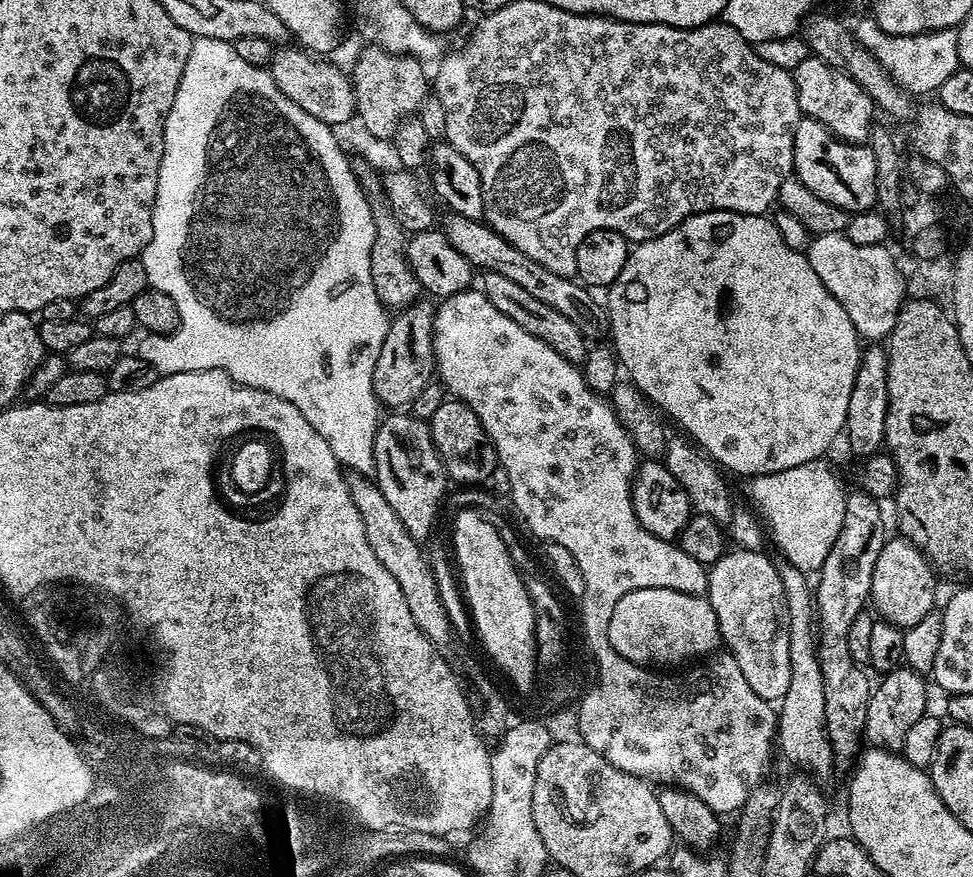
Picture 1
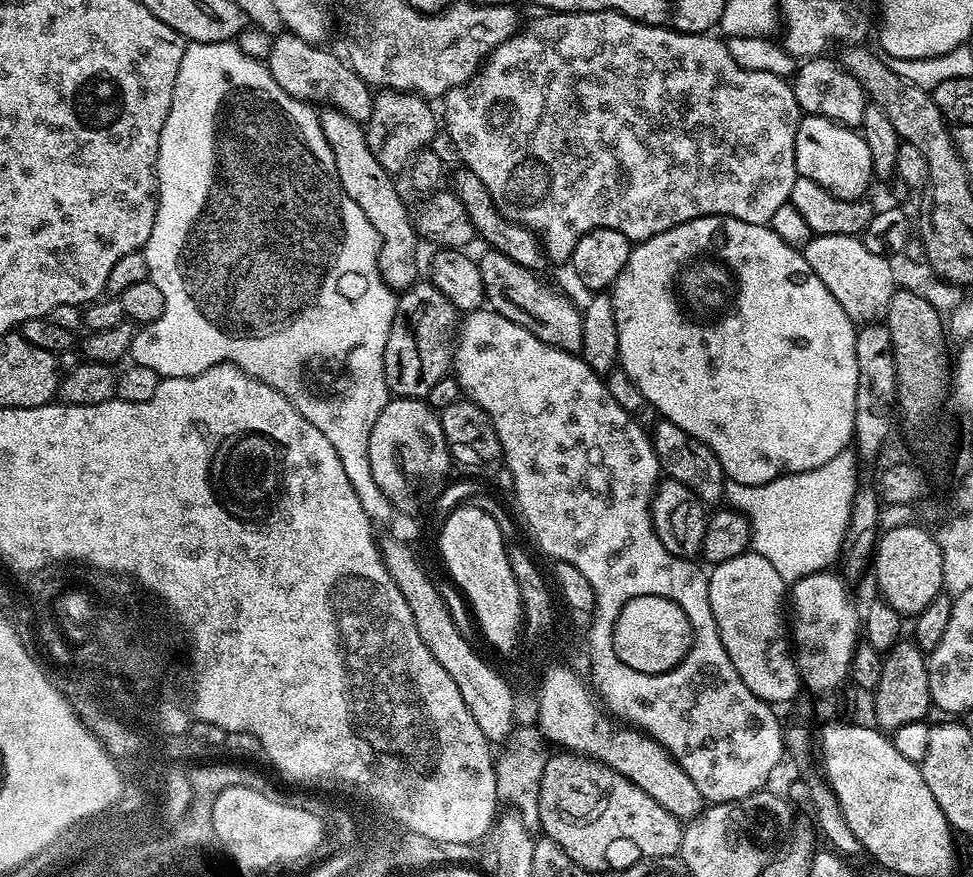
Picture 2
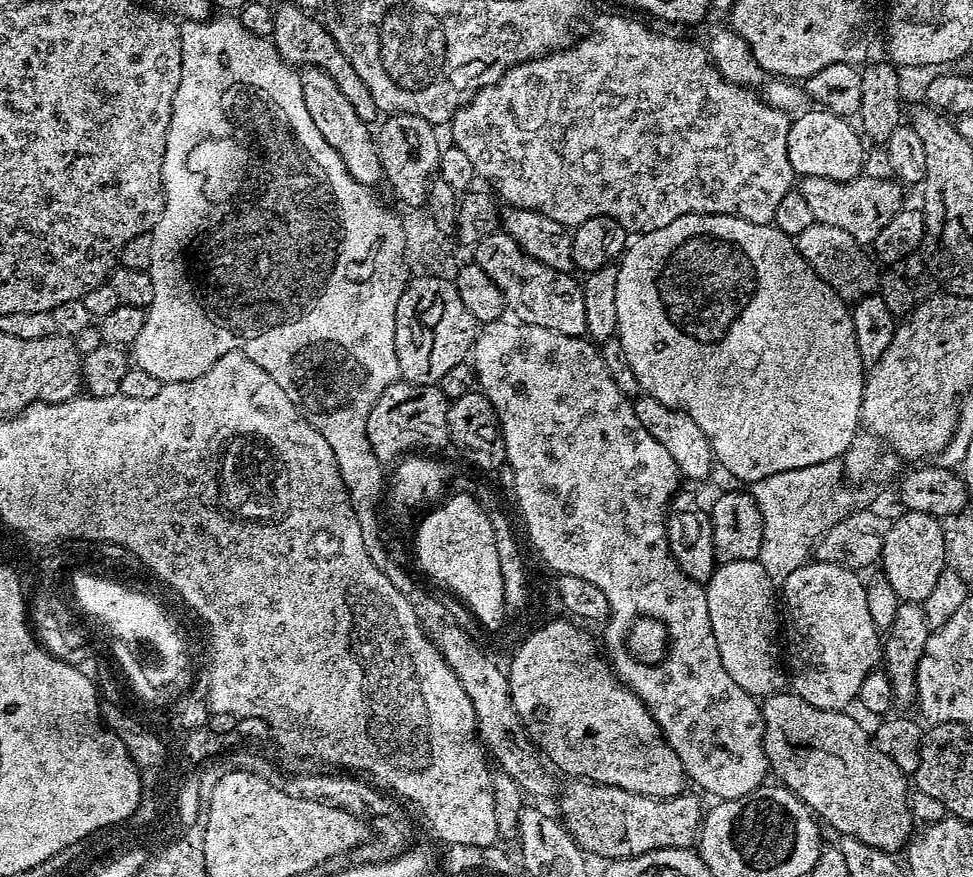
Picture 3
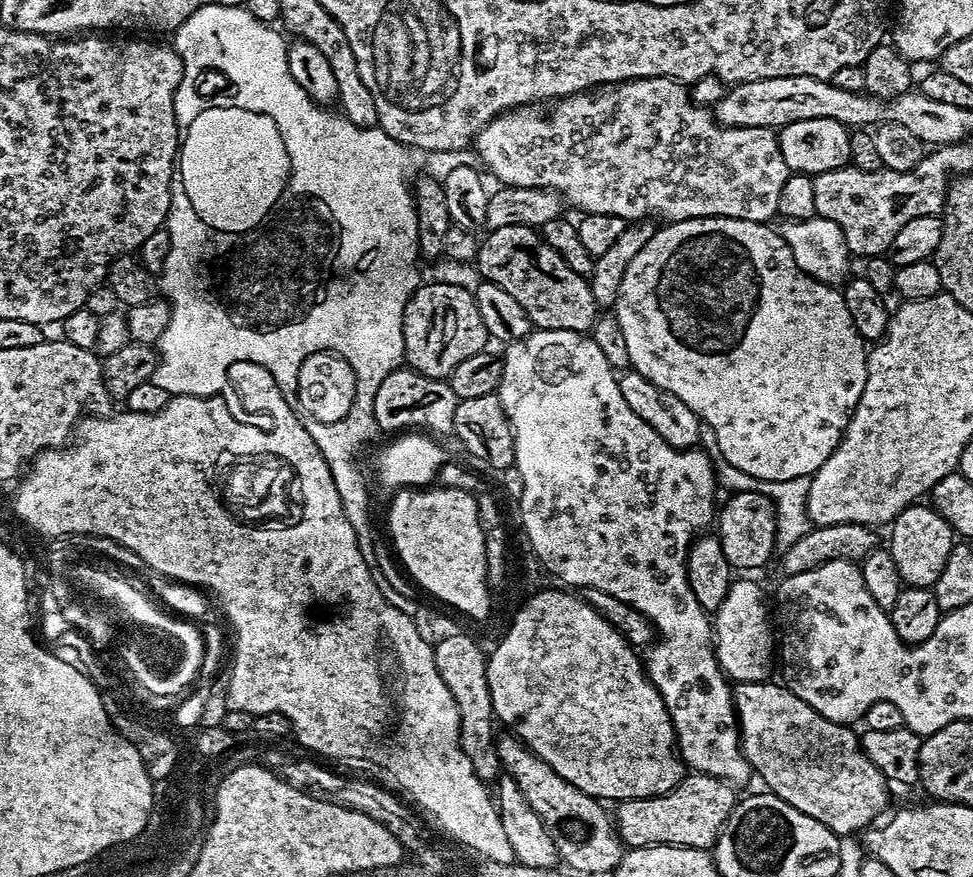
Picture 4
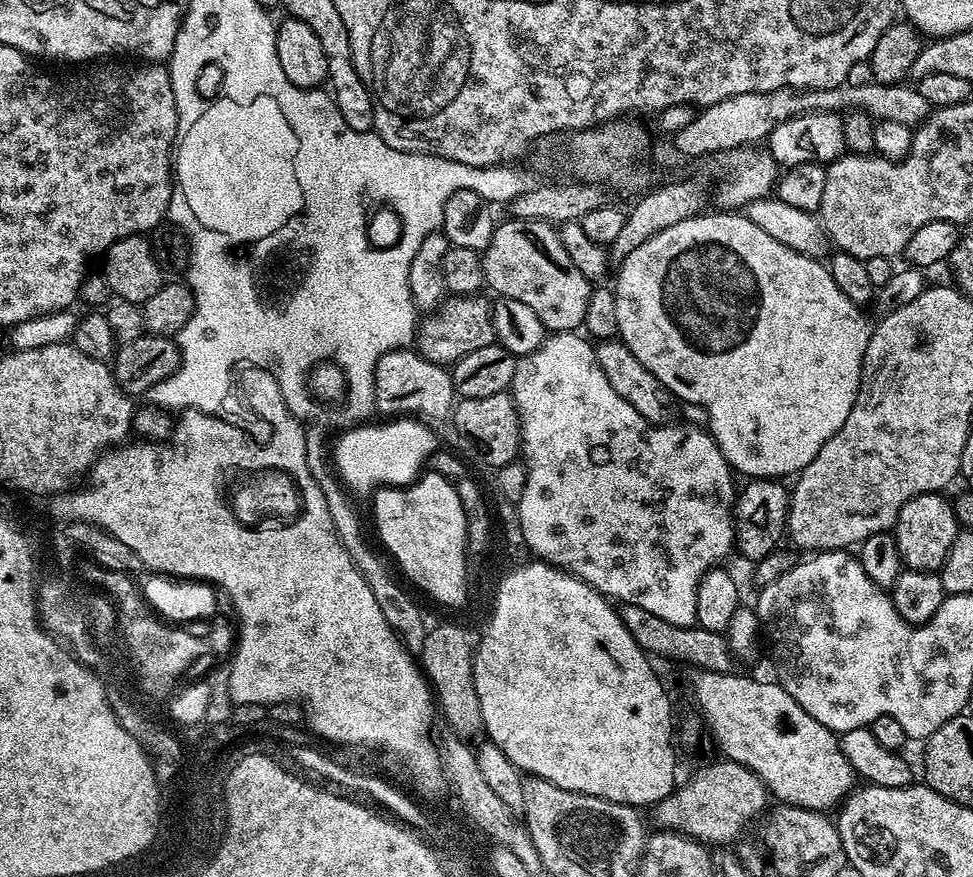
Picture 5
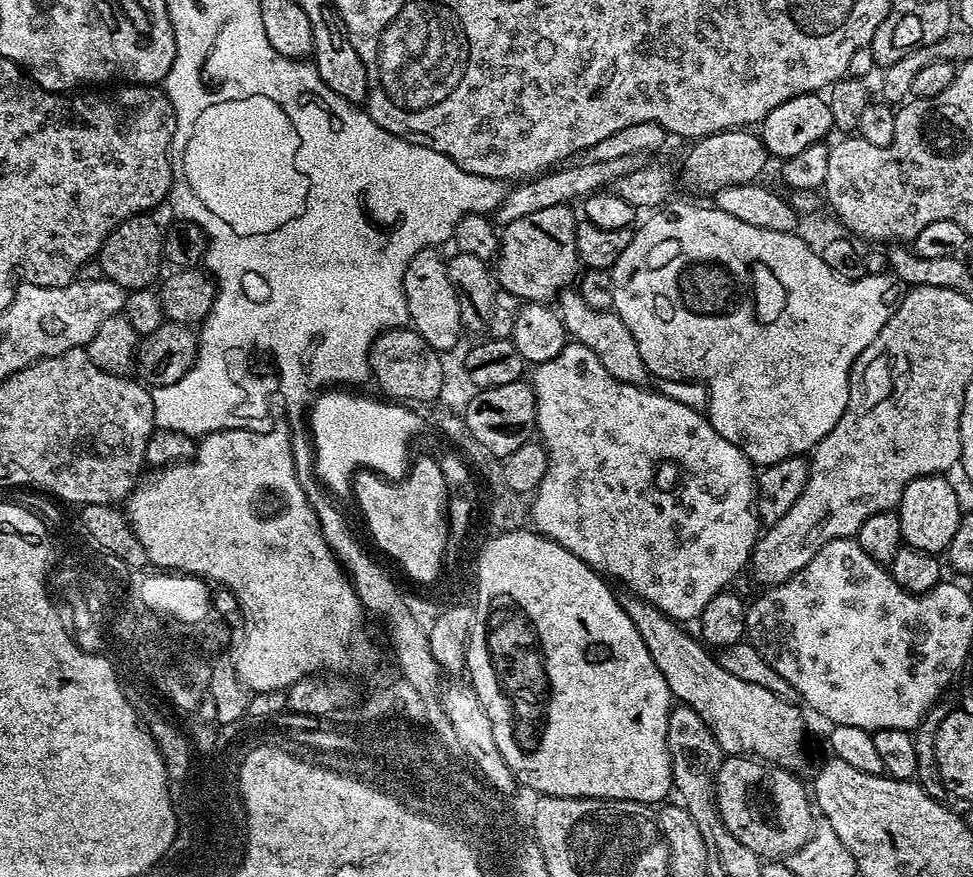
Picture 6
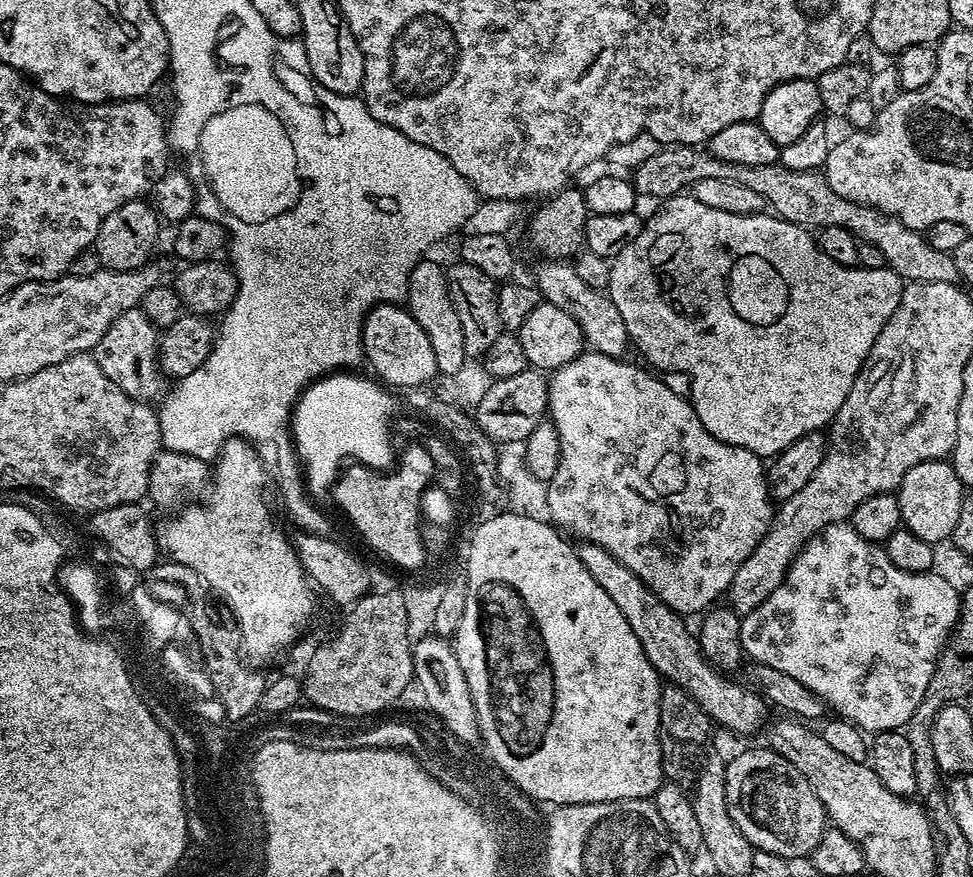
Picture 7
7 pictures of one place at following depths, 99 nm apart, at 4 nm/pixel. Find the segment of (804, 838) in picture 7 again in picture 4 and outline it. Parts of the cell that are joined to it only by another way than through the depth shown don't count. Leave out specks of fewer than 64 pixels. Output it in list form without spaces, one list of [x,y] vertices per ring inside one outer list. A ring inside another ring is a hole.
[[[688,774],[671,792],[641,800],[622,800],[615,805],[614,823],[628,848],[669,844],[679,848],[711,849],[738,799],[737,789],[713,776]]]

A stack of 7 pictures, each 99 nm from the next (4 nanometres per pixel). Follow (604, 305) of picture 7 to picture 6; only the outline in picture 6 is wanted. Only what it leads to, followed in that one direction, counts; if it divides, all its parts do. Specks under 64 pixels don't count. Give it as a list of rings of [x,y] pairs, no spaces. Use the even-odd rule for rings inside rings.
[[[565,290],[558,297],[558,311],[560,320],[564,323],[565,333],[575,343],[584,344],[590,350],[594,350],[598,362],[602,362],[602,366],[606,366],[608,373],[618,378],[618,382],[641,386],[649,383],[647,380],[650,380],[650,373],[646,362],[642,362],[638,342],[634,342],[634,334],[630,334],[626,322],[622,322],[615,310],[594,310],[594,306],[587,305],[580,297],[579,291]]]

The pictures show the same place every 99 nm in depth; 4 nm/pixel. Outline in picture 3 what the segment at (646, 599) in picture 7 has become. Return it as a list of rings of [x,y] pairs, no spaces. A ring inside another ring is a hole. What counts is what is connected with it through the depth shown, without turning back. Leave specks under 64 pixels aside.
[[[781,690],[763,701],[764,753],[768,755],[769,769],[781,780],[789,793],[801,796],[807,807],[825,825],[837,828],[841,837],[852,837],[880,852],[896,854],[909,843],[912,832],[912,812],[908,809],[908,784],[901,772],[886,754],[876,749],[875,743],[860,729],[860,724],[844,710],[816,708],[791,690]]]

